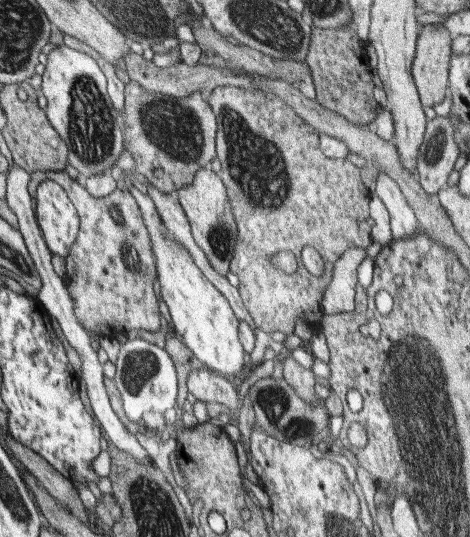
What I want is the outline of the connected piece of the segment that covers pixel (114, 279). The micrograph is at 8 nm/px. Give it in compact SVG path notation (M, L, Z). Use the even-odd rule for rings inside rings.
M64 171L34 172L31 174L29 192L36 202L37 187L46 180L60 184L70 197L76 212L81 216L78 239L72 244L70 254L65 256L66 274L64 280L67 292L74 298L74 313L85 330L96 336L113 337L124 335L133 328L156 332L162 326L159 301L154 294L154 282L157 279L155 260L150 244L148 230L144 226L143 216L137 201L124 190L116 190L104 197L94 197L76 180L72 180Z

